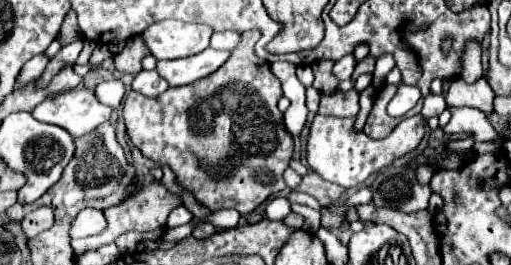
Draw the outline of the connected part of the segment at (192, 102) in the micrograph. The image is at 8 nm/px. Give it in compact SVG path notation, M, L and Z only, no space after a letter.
M259 31L241 33L239 45L231 51L219 71L209 77L183 87L169 87L159 97L145 97L137 91L129 91L123 105L123 119L129 141L147 157L159 165L169 165L177 175L177 181L189 189L197 201L209 209L237 209L241 215L255 211L271 195L283 191L283 171L293 157L293 137L283 125L283 113L277 109L277 101L283 95L279 79L271 75L267 61L259 61L253 53L253 45L259 39Z

